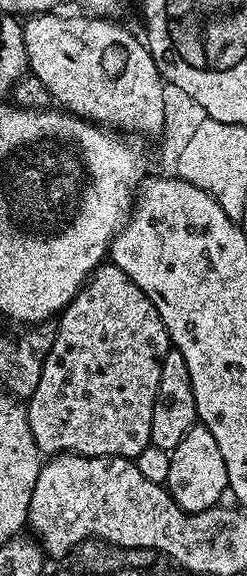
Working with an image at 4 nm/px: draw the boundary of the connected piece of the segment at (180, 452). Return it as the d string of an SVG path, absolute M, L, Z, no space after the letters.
M200 423L191 426L187 435L179 439L179 443L169 453L170 470L167 472L165 485L175 503L184 513L202 513L218 504L221 496L226 496L227 467L223 463L223 454L211 436L211 431Z

